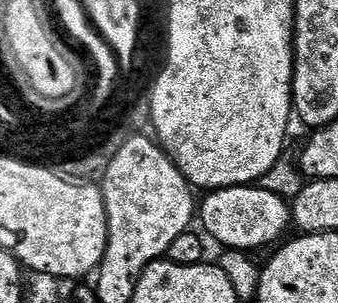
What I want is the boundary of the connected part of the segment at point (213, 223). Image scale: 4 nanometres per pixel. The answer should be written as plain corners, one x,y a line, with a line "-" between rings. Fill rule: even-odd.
260,185
228,186
222,190
206,193
204,198
205,203
201,202
199,206
199,224
201,220
202,226
200,229
210,239
213,237
221,245
219,247
225,250
254,252
253,250
261,250
264,246
272,247
286,237
285,229
290,229
290,203

